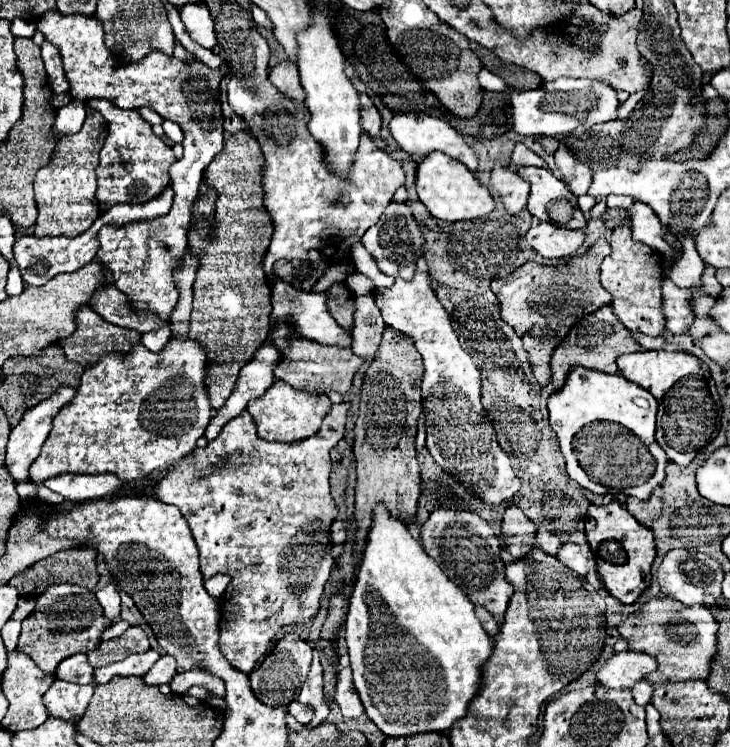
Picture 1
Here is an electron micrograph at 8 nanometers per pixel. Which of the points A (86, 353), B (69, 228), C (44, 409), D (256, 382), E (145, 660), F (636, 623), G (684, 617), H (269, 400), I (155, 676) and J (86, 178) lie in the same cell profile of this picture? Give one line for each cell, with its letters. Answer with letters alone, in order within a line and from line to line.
A
B J
C
D
E
F G
H
I

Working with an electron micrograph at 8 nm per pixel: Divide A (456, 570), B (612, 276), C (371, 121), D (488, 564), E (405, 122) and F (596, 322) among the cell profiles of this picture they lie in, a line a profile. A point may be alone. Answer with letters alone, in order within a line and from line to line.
A D
B
C
E
F

